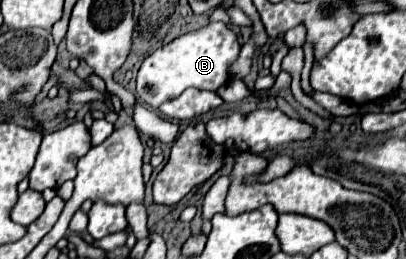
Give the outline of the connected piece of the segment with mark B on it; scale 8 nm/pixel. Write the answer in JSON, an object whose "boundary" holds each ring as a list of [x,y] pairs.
{"boundary":[[[213,22],[199,30],[181,34],[143,60],[137,74],[137,96],[143,104],[149,104],[153,110],[157,110],[161,104],[177,98],[191,86],[203,90],[219,90],[219,86],[225,86],[231,80],[229,66],[237,60],[239,50],[241,44],[237,34],[231,32],[223,22]]]}

